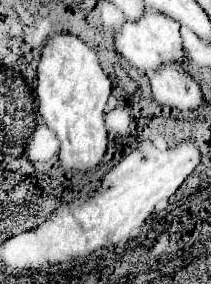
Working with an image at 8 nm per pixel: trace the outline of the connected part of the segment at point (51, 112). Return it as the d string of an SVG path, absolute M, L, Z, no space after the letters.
M69 33L53 35L41 49L37 79L39 113L61 141L59 163L63 169L87 171L97 167L107 151L105 103L111 93L111 81L103 73L97 53L79 37Z

